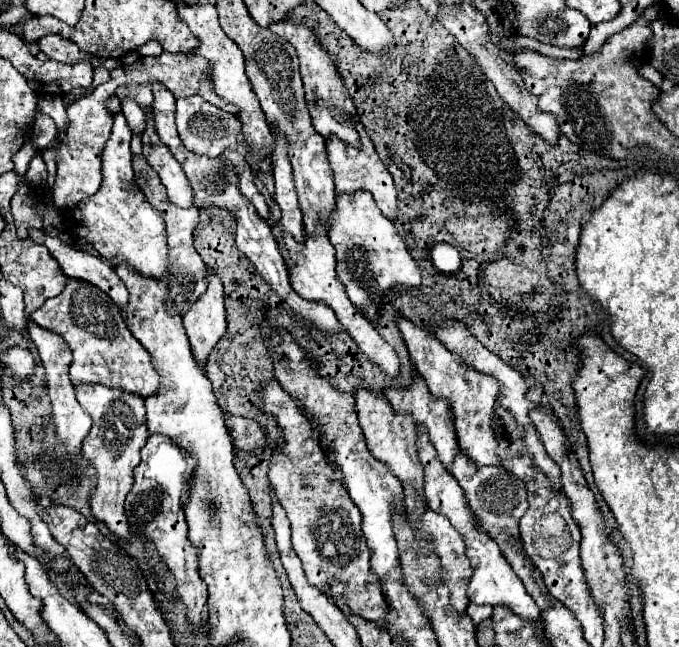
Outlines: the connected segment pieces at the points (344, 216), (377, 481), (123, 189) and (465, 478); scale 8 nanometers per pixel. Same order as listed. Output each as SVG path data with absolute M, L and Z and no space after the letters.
M359 190L335 196L335 208L329 220L329 240L337 250L337 274L345 284L347 296L365 318L373 320L377 316L377 300L381 300L391 286L421 286L419 264L409 256L393 222L381 214L371 192Z
M285 330L281 332L271 332L265 338L271 360L275 366L275 378L281 382L281 386L293 394L297 400L303 402L305 412L319 424L321 434L331 434L333 450L329 454L329 460L343 472L345 486L349 490L349 496L353 498L355 506L363 514L363 534L367 538L367 544L373 548L373 558L371 566L379 578L383 578L391 568L399 564L399 550L397 550L397 540L393 534L393 512L391 512L391 502L403 498L403 488L401 482L395 478L391 470L387 470L387 464L379 462L367 448L363 440L361 426L357 422L357 412L355 412L355 396L349 392L337 390L327 378L319 374L317 360L305 356L301 346L293 340L293 336Z
M119 112L113 116L113 130L101 152L101 188L93 196L81 200L75 208L71 208L73 230L113 266L127 262L133 268L137 268L143 276L157 278L163 272L167 272L165 224L161 214L155 208L151 208L151 204L147 204L143 192L139 190L133 178L129 140L131 128L125 116Z
M457 448L457 456L453 460L451 472L457 478L459 486L465 490L465 496L469 500L469 506L473 510L473 514L479 518L479 522L483 524L483 528L491 534L491 538L499 544L499 550L503 552L503 556L507 558L507 562L511 564L511 568L517 572L517 576L523 580L527 592L531 594L531 598L537 602L537 606L543 610L547 608L549 600L543 596L541 588L537 586L537 582L533 580L533 564L529 564L523 558L523 552L511 544L515 544L519 538L519 520L521 516L527 512L529 502L527 502L527 486L523 480L515 478L511 472L507 472L503 466L475 466L471 464L469 456Z

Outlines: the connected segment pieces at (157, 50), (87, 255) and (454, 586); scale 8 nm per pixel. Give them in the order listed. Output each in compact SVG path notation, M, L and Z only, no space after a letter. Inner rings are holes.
M149 40L149 42L145 42L137 52L139 52L141 56L161 56L161 54L163 54L163 48L161 48L161 44L159 44L157 40Z
M31 230L29 236L33 240L39 240L39 244L49 248L49 252L55 256L55 260L59 262L59 266L63 268L63 272L69 278L83 280L83 282L89 282L89 284L97 286L123 312L127 310L127 288L119 280L119 276L115 274L115 268L111 264L107 264L103 258L99 258L99 256L95 256L91 252L71 248L71 246L63 244L59 238L43 236L43 232L39 232L39 230Z
M427 510L417 526L423 532L429 532L437 544L437 556L441 560L443 584L451 590L451 606L455 612L463 614L467 608L467 584L471 580L471 564L465 556L465 544L459 532L451 526L445 516L439 516Z

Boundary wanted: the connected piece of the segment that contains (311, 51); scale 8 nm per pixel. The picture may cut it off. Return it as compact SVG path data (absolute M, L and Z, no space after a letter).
M283 18L283 20L279 20L279 22L273 22L273 24L269 26L269 30L275 32L275 34L279 34L281 38L285 38L287 42L291 42L291 44L295 46L295 50L297 50L299 64L301 64L301 78L303 78L303 86L305 86L307 108L309 108L309 112L311 112L315 130L317 130L323 138L335 134L335 136L339 136L343 142L347 142L347 144L351 144L351 146L359 144L359 138L357 138L355 128L351 128L351 124L341 124L341 122L337 122L337 120L331 116L329 106L343 108L347 116L355 116L355 106L353 106L353 102L351 102L351 96L349 96L349 92L347 92L347 88L345 88L343 78L341 78L339 72L337 72L337 64L331 60L329 52L321 46L319 38L317 38L305 24L295 24L295 22L289 20L289 18Z

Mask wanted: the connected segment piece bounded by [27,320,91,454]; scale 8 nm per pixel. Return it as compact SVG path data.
M33 320L27 322L27 328L29 328L31 340L35 342L35 346L39 350L39 356L43 360L45 372L47 372L47 386L49 386L49 398L51 398L51 404L53 404L53 424L55 424L57 436L61 438L61 442L65 444L65 448L67 448L69 454L79 452L85 436L91 430L91 418L79 406L79 402L75 398L75 388L73 388L73 384L69 380L69 366L71 366L71 360L73 360L71 348L65 344L63 336L59 336L57 332L49 332L49 330L41 328Z

